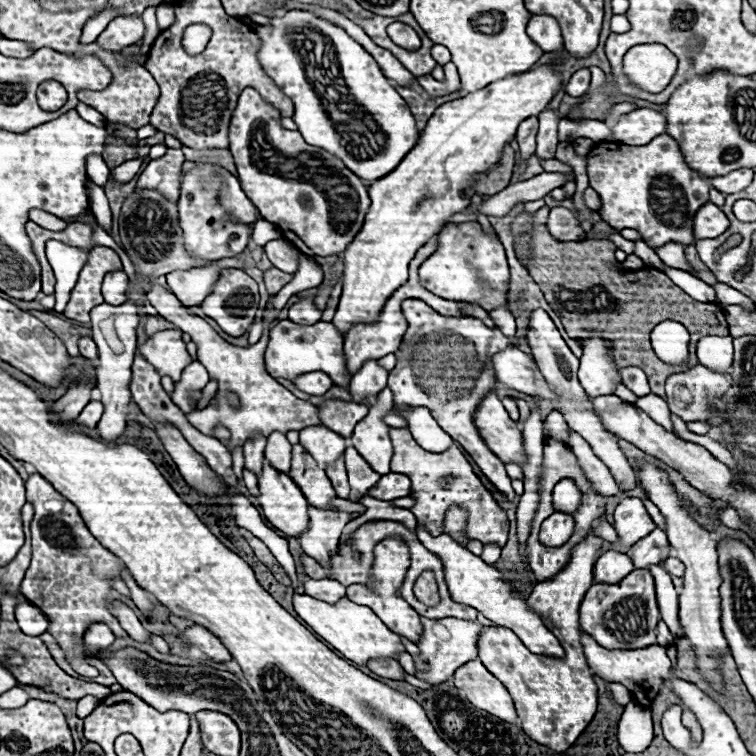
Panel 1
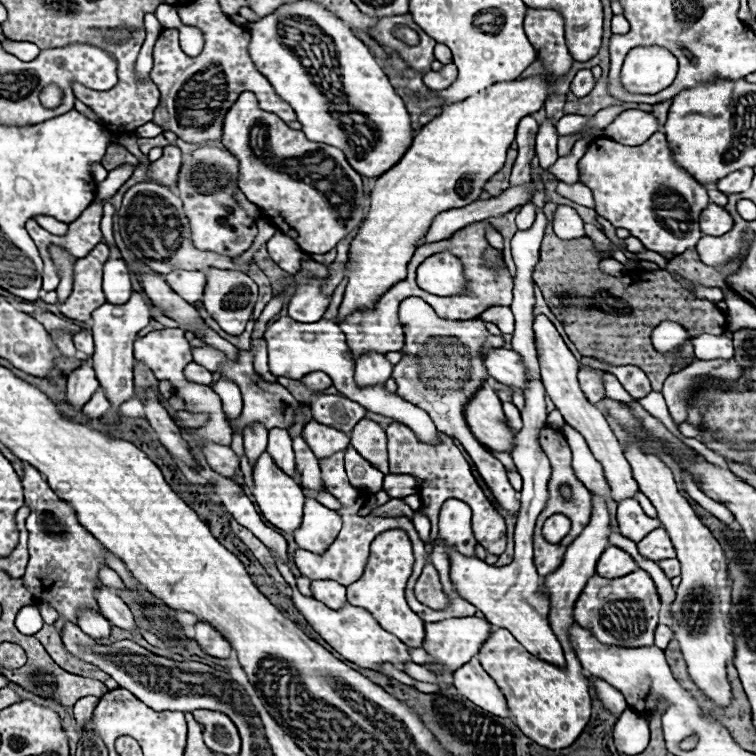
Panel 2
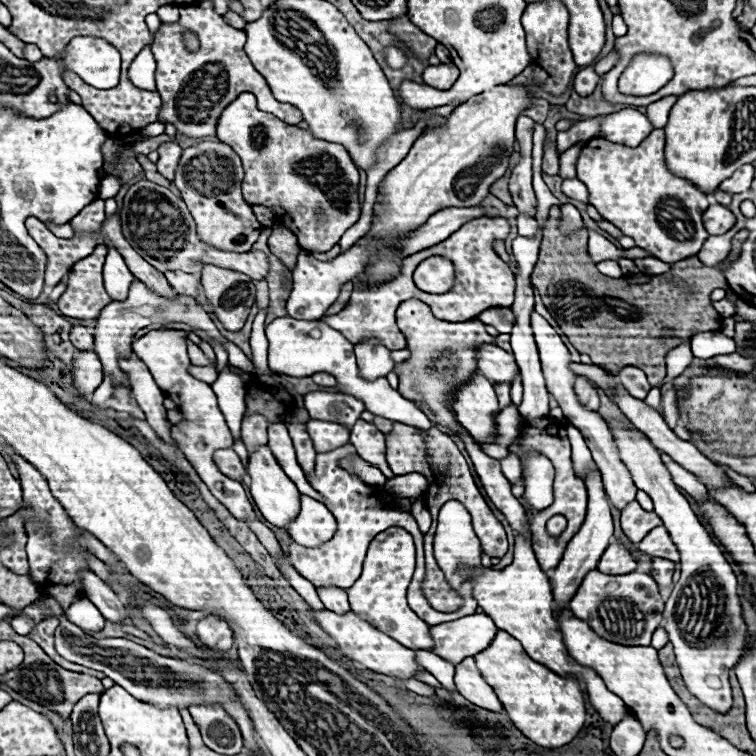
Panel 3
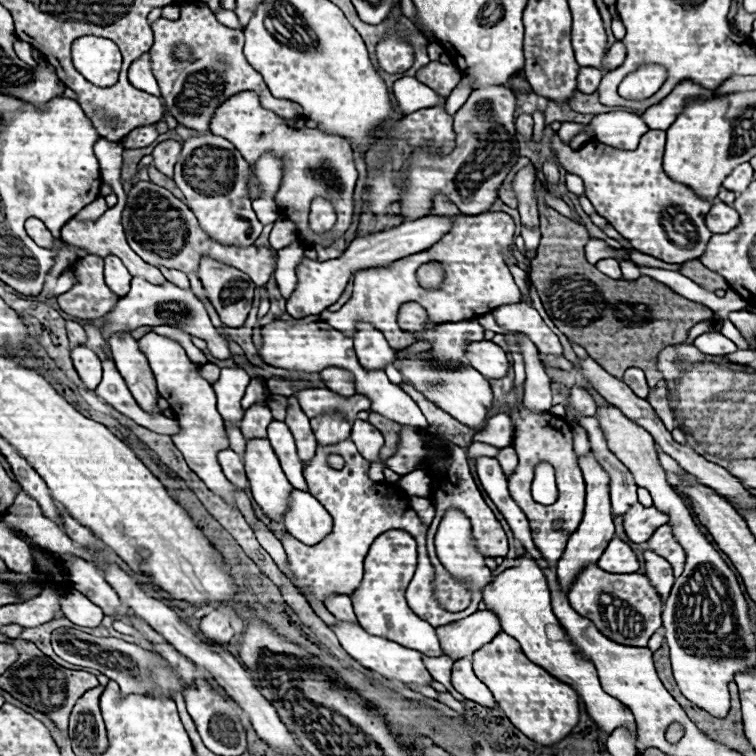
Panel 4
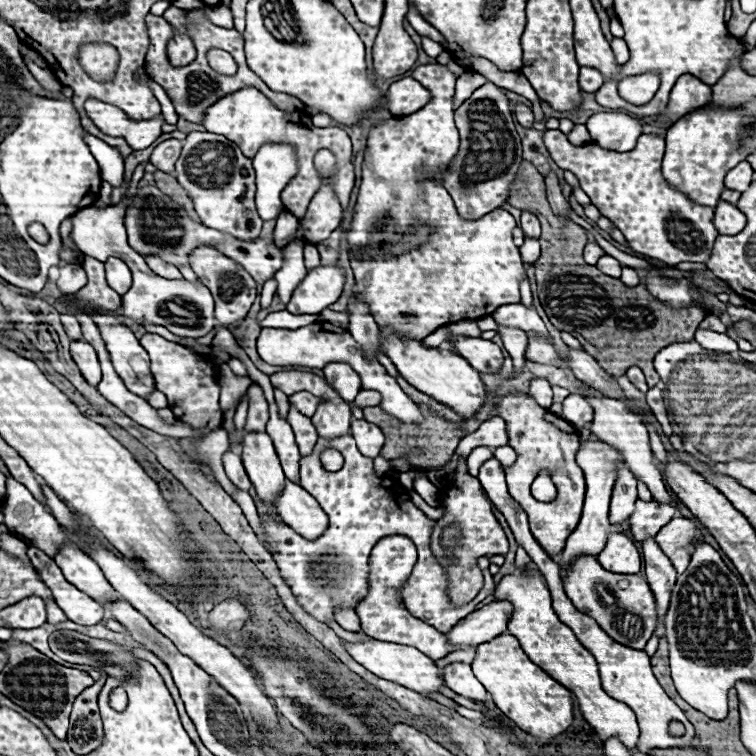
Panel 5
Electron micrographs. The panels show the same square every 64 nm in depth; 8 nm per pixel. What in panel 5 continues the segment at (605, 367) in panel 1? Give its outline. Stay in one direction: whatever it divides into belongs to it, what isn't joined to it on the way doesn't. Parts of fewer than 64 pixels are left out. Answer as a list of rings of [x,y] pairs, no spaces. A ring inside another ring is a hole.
[[[578,392],[570,394],[570,396],[562,402],[562,406],[564,406],[562,418],[568,420],[570,424],[574,424],[576,428],[586,428],[586,424],[588,424],[588,422],[592,420],[592,416],[594,416],[594,410],[592,410],[590,402],[588,402],[582,394],[578,394]]]

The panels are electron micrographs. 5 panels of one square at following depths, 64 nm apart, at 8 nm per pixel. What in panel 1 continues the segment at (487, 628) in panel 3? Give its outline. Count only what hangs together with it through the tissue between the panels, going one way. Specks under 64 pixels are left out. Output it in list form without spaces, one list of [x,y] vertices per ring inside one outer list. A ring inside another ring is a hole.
[[[420,618],[422,622],[422,636],[420,640],[416,642],[418,646],[418,654],[414,656],[414,666],[416,666],[416,672],[414,676],[426,684],[442,684],[446,682],[454,672],[456,668],[460,668],[464,662],[472,660],[478,656],[476,652],[476,642],[478,642],[478,636],[482,632],[482,624],[478,622],[466,622],[466,620],[456,620],[456,618],[444,618],[444,620],[428,620],[428,618]]]

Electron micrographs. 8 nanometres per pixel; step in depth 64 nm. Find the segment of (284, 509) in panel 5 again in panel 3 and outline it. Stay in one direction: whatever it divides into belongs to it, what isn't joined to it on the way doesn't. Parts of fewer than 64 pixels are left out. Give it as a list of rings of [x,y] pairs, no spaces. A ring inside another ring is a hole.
[[[302,496],[300,502],[302,510],[298,518],[292,522],[292,526],[288,526],[288,532],[292,540],[300,546],[322,546],[332,538],[332,534],[336,534],[336,518],[322,502],[310,496]]]

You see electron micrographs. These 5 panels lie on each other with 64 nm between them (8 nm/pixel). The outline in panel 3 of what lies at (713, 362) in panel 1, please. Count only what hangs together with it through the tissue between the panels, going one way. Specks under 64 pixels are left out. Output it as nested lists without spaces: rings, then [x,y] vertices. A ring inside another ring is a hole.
[[[698,332],[696,336],[692,336],[692,352],[696,358],[706,360],[712,356],[736,352],[736,344],[722,332]]]

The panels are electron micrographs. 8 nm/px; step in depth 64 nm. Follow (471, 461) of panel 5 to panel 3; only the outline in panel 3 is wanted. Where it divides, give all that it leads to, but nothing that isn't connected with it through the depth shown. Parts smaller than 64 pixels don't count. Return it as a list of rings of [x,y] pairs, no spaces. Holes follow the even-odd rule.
[[[480,444],[480,448],[488,454],[488,456],[492,456],[492,458],[496,458],[496,460],[502,460],[502,458],[506,458],[508,456],[508,448],[504,448],[504,446],[494,446],[494,444]]]

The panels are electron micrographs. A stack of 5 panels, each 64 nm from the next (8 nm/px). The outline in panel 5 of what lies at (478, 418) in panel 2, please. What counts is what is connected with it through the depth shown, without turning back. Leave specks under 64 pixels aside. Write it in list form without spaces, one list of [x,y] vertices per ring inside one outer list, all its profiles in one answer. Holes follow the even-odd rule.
[[[380,328],[380,334],[382,334],[382,344],[386,350],[386,356],[394,362],[394,366],[398,368],[398,372],[404,380],[408,380],[414,388],[428,394],[436,402],[452,408],[464,420],[476,418],[480,408],[486,404],[488,390],[486,390],[486,384],[482,382],[480,374],[472,366],[468,366],[468,362],[462,356],[452,354],[450,350],[424,348],[424,346],[420,346],[418,340],[400,340],[392,334],[392,330],[386,330],[386,328]]]

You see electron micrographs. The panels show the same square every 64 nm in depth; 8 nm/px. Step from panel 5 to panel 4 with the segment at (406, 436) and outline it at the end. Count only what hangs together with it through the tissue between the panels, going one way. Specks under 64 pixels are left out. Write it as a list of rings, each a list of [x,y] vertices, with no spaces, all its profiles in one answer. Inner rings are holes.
[[[370,412],[368,422],[370,422],[370,424],[374,424],[374,426],[384,434],[384,438],[386,438],[386,444],[384,444],[384,448],[382,448],[382,452],[380,452],[380,456],[386,460],[390,454],[394,454],[394,452],[396,452],[398,432],[400,432],[400,428],[402,428],[402,426],[400,426],[398,422],[394,422],[394,420],[388,420],[388,418],[384,418],[384,416],[380,416],[380,414],[376,414],[376,412]]]

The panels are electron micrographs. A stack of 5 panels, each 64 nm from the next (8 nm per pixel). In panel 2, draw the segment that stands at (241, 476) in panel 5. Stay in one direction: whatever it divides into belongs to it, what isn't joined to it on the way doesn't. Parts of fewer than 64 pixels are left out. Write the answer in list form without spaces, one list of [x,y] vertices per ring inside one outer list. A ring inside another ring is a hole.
[[[202,442],[200,448],[202,448],[202,452],[206,456],[206,462],[210,464],[210,468],[216,470],[218,474],[224,474],[226,478],[230,478],[230,476],[234,476],[234,474],[240,472],[238,458],[230,450],[230,446],[220,446],[216,442]]]

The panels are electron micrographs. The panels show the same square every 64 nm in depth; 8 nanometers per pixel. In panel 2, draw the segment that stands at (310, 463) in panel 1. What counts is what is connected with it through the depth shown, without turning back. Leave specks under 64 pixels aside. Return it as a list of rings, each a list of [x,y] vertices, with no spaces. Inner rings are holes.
[[[302,436],[294,438],[294,454],[296,454],[296,472],[300,476],[300,484],[306,490],[326,492],[324,482],[322,482],[322,472],[318,466],[318,458],[312,454],[312,450],[302,440]]]

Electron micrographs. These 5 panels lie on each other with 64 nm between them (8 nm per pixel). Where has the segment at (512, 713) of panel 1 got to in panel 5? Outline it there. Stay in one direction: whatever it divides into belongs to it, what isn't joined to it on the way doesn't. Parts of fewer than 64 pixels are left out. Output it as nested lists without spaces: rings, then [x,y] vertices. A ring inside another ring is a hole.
[[[452,662],[444,668],[444,682],[450,690],[454,690],[456,694],[462,694],[466,698],[484,702],[486,698],[486,690],[484,686],[474,678],[470,664],[464,662]]]

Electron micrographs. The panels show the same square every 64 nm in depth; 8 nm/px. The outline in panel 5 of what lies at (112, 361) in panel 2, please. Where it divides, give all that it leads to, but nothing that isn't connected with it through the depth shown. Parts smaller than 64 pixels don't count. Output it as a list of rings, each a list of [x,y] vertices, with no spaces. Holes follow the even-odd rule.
[[[132,272],[132,288],[122,296],[122,306],[118,316],[126,316],[134,322],[148,320],[152,324],[168,326],[172,334],[186,338],[202,338],[214,330],[214,300],[206,286],[192,284],[188,280],[168,280],[162,276],[148,276],[142,272]]]

